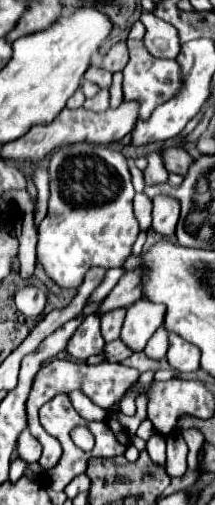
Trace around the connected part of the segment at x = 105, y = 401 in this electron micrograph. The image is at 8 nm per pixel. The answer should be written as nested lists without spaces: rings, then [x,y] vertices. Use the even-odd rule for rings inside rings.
[[[51,359],[47,361],[41,369],[39,369],[39,375],[35,375],[33,379],[33,385],[31,385],[31,393],[29,393],[29,399],[27,399],[27,429],[31,431],[33,437],[39,439],[39,443],[43,445],[43,455],[39,459],[39,463],[45,467],[45,469],[51,469],[59,455],[62,453],[61,445],[57,439],[47,435],[45,429],[41,427],[39,423],[39,409],[43,403],[47,403],[49,399],[53,399],[55,395],[67,391],[75,391],[75,389],[81,389],[85,391],[85,395],[99,407],[103,409],[111,409],[123,395],[125,391],[139,379],[139,371],[133,369],[133,367],[127,367],[123,363],[99,363],[99,365],[89,365],[85,361],[69,361],[69,359]]]

